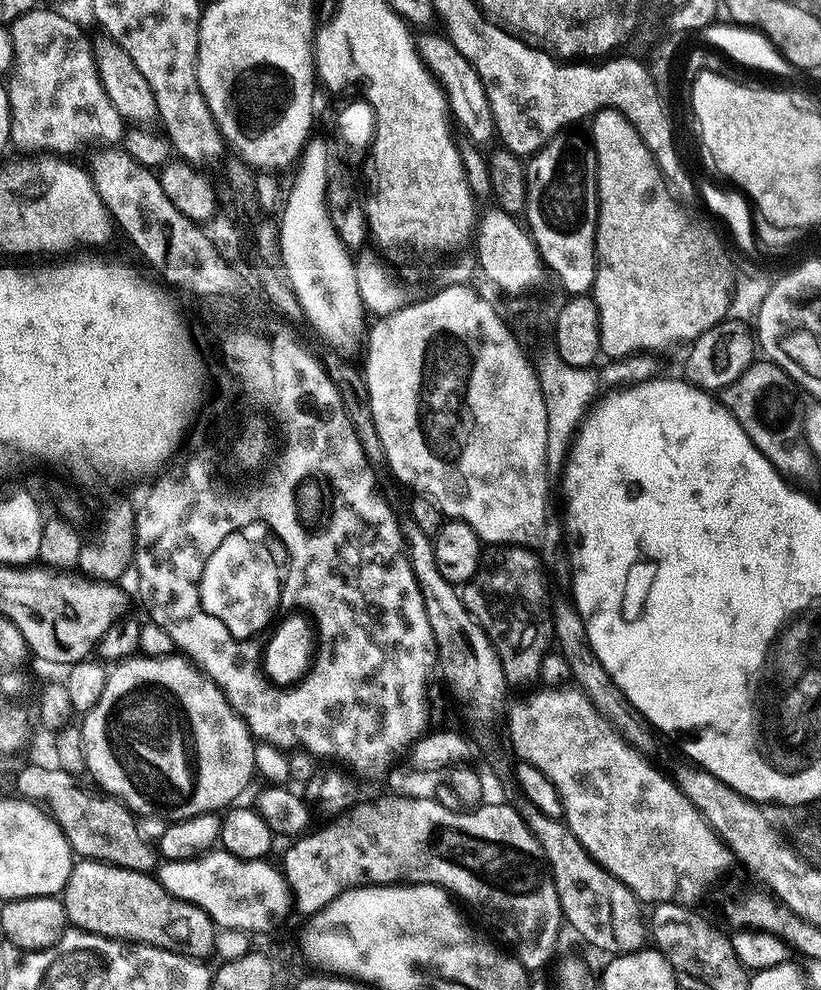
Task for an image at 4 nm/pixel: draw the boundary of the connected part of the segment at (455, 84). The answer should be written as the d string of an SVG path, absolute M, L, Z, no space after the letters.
M432 30L415 37L416 49L419 50L425 66L431 70L444 97L448 99L448 110L455 127L464 131L463 139L477 146L485 146L497 139L494 114L490 110L490 98L486 98L486 90L482 86L482 78L478 78L478 70L458 54L458 46L450 42L445 35L432 33Z

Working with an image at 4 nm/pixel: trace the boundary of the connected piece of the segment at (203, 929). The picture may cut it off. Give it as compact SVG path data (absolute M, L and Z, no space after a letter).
M81 859L73 863L68 885L62 893L64 909L73 925L80 932L92 932L95 936L109 936L111 940L126 940L134 944L153 944L171 952L180 952L193 958L208 958L216 948L217 924L198 906L182 898L174 898L161 886L155 875L108 864L105 860Z

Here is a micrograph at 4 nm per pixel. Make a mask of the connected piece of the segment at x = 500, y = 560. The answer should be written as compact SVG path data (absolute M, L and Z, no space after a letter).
M493 544L483 553L480 569L462 588L462 597L466 610L476 620L478 626L488 635L489 642L492 643L497 658L501 660L502 670L504 671L507 683L512 686L514 684L528 684L532 679L535 681L539 677L542 658L548 655L550 645L554 640L552 635L552 605L550 603L550 595L548 596L548 588L544 585L544 572L540 569L540 559L541 557L530 548L519 548L517 544Z

